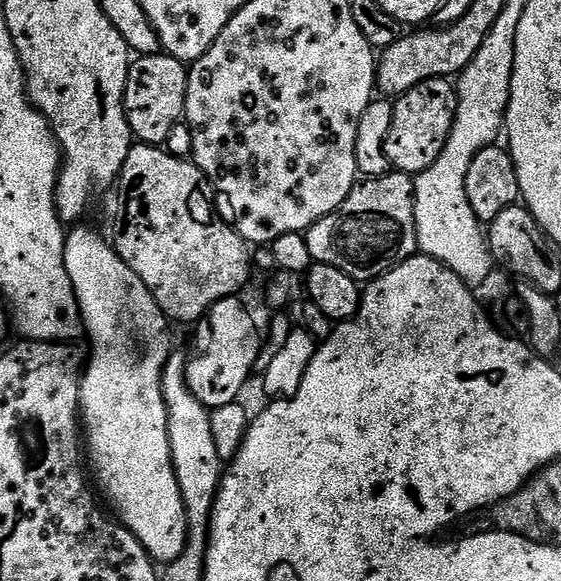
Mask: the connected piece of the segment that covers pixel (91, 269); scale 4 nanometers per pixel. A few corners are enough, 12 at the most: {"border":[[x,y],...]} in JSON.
{"border":[[94,229],[67,232],[90,362],[84,445],[155,563],[184,551],[168,319]]}

